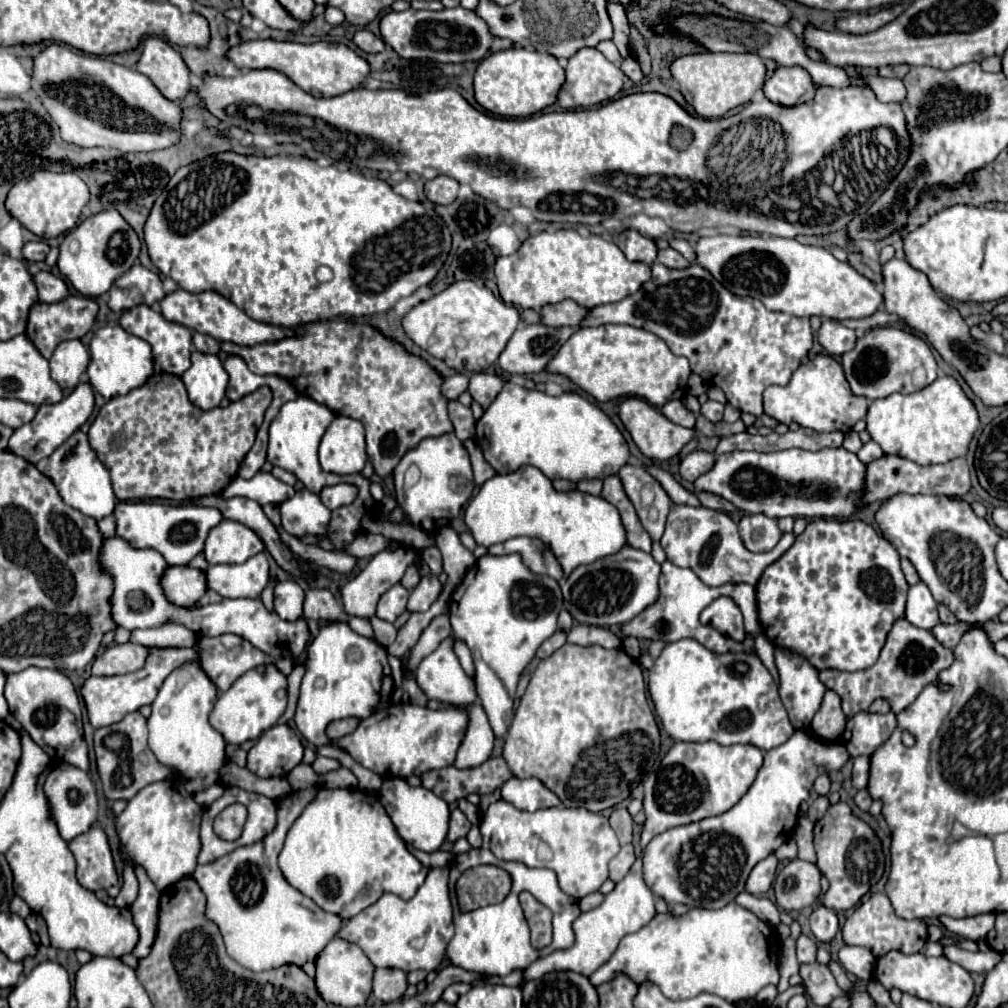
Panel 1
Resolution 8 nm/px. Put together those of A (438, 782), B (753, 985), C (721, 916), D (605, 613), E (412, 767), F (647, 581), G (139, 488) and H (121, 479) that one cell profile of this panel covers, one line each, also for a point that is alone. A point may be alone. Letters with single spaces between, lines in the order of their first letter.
A
B C
D F
E
G H

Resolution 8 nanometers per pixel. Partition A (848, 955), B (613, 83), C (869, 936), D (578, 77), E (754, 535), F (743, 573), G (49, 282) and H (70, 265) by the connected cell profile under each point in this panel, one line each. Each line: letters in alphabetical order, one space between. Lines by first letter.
A
B D
C
E
F
G
H

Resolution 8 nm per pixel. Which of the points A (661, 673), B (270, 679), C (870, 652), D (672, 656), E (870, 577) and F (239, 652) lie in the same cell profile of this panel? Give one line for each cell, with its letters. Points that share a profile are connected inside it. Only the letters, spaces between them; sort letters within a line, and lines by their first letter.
A D
B
C E
F

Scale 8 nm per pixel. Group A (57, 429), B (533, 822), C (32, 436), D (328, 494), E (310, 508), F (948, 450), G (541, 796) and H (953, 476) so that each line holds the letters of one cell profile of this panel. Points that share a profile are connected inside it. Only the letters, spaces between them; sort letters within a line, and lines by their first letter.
A C
B
D
E
F
G
H

